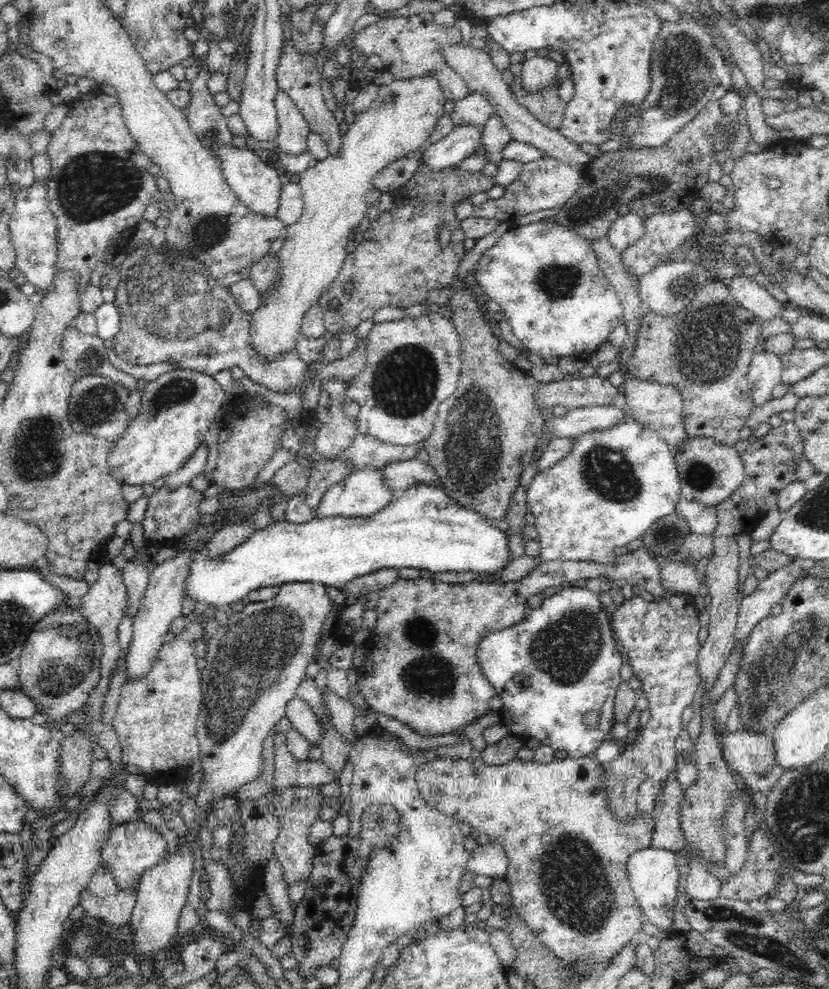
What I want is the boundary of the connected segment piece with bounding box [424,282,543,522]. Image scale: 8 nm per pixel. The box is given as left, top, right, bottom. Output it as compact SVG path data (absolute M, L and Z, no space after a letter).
M457 282L454 284L454 292L446 304L454 309L450 320L460 341L459 382L456 391L439 404L434 427L425 440L424 450L430 456L430 466L442 481L443 491L453 501L487 516L493 522L504 521L513 492L520 484L520 474L532 464L534 450L542 437L541 408L535 406L533 397L540 384L531 376L523 376L515 371L512 361L504 360L484 312L476 306L470 290L466 286L459 286Z

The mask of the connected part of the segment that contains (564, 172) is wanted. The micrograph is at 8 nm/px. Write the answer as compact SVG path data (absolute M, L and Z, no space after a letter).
M550 156L538 158L538 160L524 164L520 176L505 187L502 197L488 199L475 206L472 216L513 223L516 218L522 218L530 212L559 209L578 190L580 179L581 171L577 168Z

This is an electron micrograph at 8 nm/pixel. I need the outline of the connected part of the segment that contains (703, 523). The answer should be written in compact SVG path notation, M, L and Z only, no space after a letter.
M681 497L674 512L687 521L689 531L702 536L712 536L717 526L717 514L713 506L704 506Z

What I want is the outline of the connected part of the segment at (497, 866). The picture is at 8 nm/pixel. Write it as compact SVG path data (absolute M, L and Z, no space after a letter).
M499 844L477 845L469 854L468 869L476 875L503 878L508 872L508 857Z

